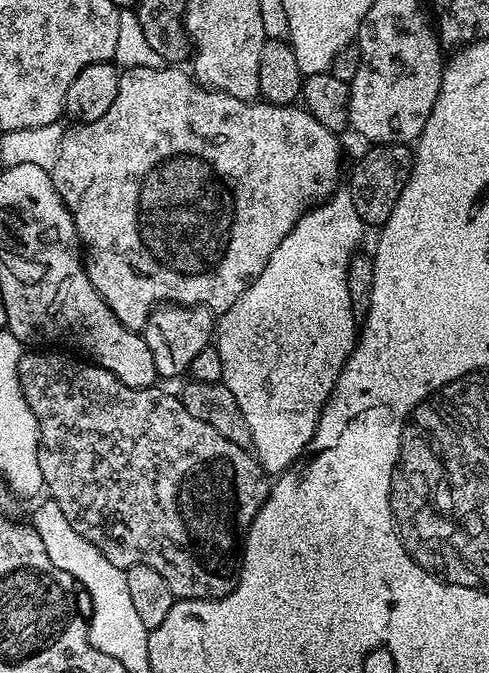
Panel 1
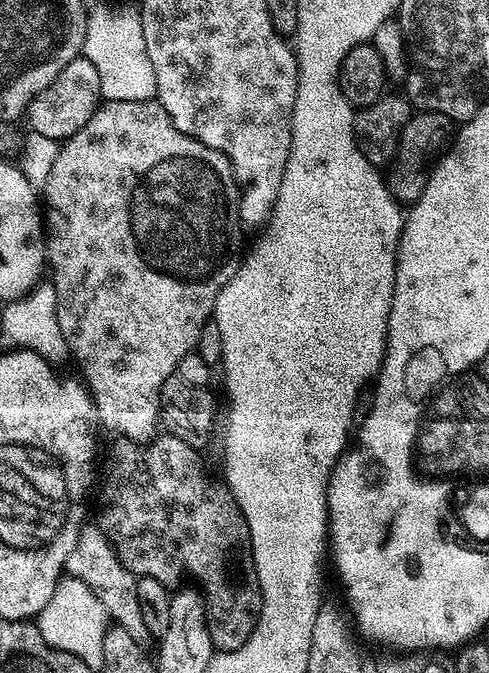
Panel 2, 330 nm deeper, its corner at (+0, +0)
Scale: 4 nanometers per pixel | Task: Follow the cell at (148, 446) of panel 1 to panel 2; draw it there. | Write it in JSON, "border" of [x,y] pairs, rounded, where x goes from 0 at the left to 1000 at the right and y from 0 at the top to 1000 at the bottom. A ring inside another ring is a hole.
{"border":[[[321,646],[292,660],[252,651],[235,655],[221,684],[262,695],[221,695],[213,701],[213,727],[204,731],[204,773],[200,783],[229,808],[249,841],[284,859],[315,859],[337,871],[360,871],[374,856],[387,856],[421,893],[425,941],[442,969],[487,966],[511,948],[532,917],[532,866],[515,828],[511,788],[474,730],[456,712],[431,707],[417,697],[417,684],[403,667],[372,651]]]}

